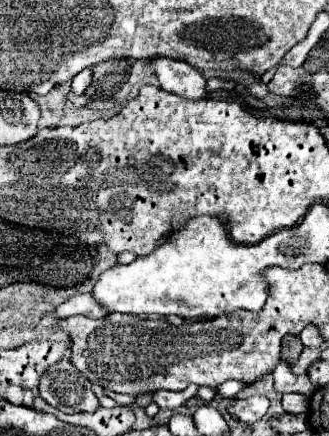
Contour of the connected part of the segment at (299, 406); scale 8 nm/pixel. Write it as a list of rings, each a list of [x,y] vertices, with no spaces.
[[[288,393],[282,395],[282,407],[290,414],[298,414],[298,412],[306,412],[309,406],[309,399],[298,393]]]

